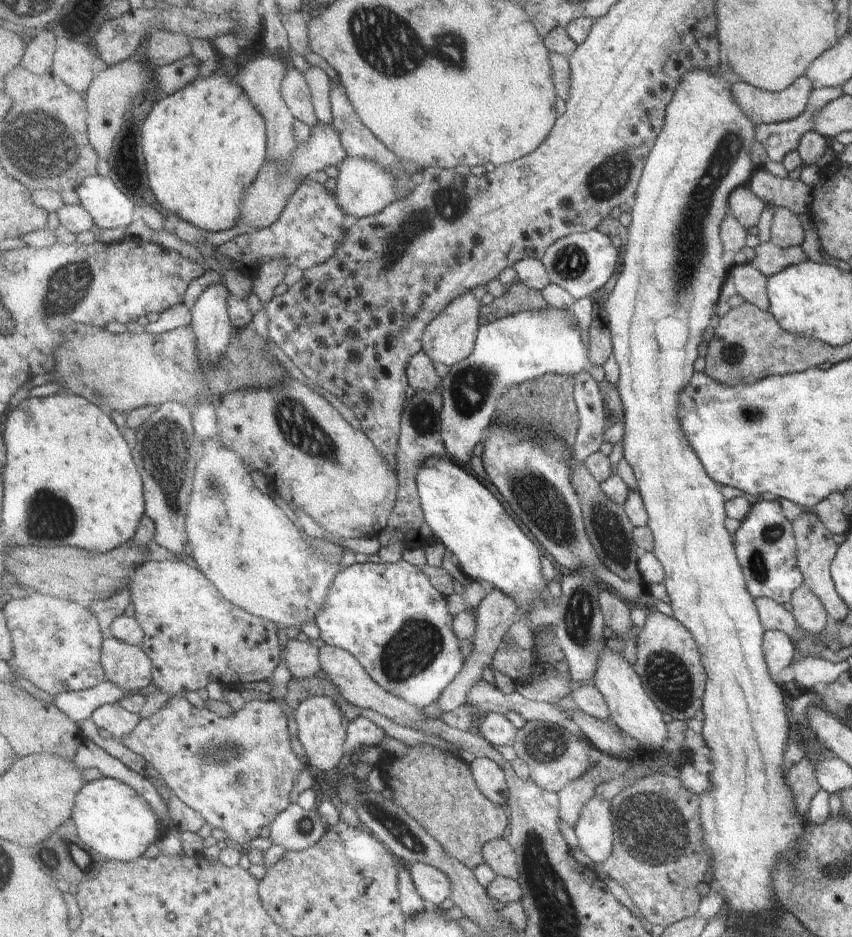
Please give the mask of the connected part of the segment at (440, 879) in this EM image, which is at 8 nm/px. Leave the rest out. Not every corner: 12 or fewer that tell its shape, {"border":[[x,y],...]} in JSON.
{"border":[[429,864],[410,866],[419,894],[435,907],[452,898],[451,880]]}

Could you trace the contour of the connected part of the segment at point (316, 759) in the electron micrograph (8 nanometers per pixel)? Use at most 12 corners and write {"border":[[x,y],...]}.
{"border":[[311,696],[294,715],[314,773],[339,769],[348,721],[335,700]]}

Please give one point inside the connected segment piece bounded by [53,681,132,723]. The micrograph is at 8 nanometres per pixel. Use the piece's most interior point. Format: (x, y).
(79, 706)

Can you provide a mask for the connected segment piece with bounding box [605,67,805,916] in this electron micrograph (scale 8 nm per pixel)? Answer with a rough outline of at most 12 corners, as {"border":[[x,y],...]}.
{"border":[[683,76],[605,300],[624,458],[706,672],[711,888],[776,906],[786,694],[679,422],[755,126]]}

